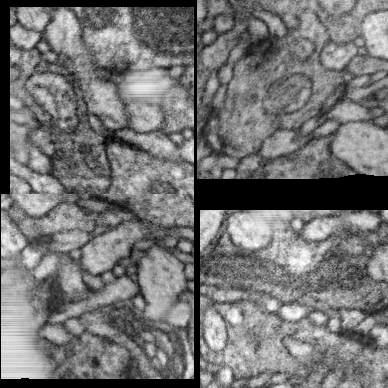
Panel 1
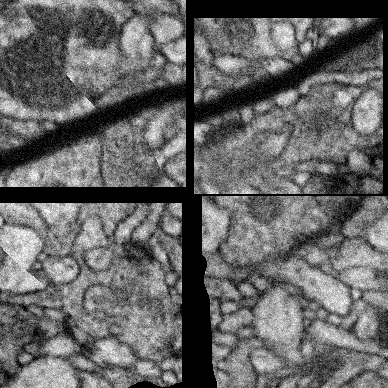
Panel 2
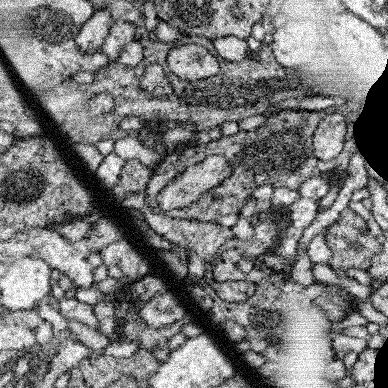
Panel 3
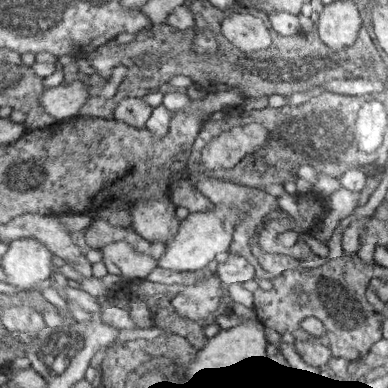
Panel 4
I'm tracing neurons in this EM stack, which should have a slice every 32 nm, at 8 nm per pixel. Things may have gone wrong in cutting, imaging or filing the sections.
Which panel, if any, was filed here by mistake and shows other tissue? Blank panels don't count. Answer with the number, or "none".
none

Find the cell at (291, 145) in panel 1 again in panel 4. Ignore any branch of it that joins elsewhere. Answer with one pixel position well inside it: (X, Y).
(316, 356)

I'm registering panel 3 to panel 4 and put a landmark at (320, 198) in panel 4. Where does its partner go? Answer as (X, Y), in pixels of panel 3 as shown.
(280, 213)

